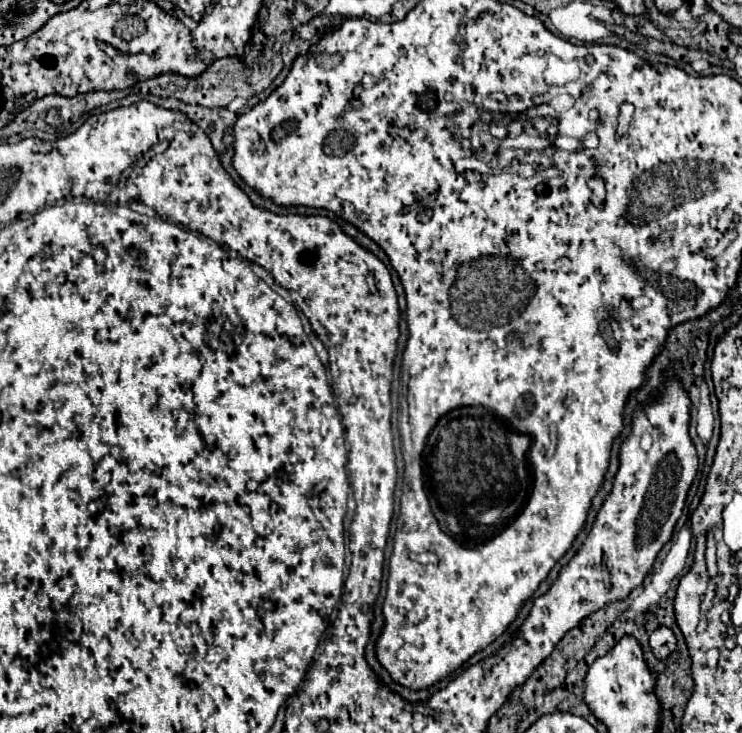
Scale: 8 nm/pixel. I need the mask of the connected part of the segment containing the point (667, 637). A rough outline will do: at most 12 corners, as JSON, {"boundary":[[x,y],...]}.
{"boundary":[[669,627],[651,633],[655,657],[665,659],[675,649],[677,639]]}

